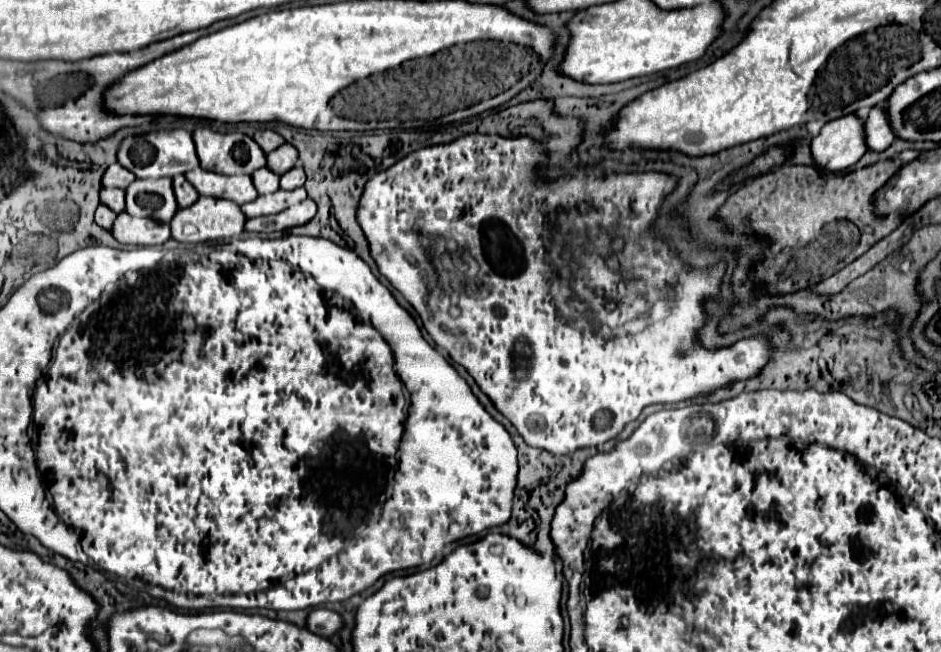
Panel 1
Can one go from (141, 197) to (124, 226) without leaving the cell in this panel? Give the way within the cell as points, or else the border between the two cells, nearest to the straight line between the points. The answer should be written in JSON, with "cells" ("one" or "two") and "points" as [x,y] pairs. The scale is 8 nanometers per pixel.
{"cells":"two","points":[[124,212],[127,212],[129,215],[132,215],[133,217],[151,218],[155,221],[160,221],[169,224]]}

